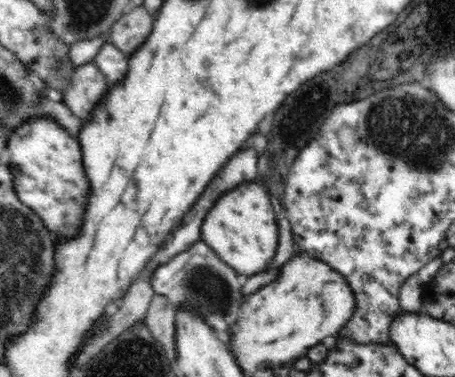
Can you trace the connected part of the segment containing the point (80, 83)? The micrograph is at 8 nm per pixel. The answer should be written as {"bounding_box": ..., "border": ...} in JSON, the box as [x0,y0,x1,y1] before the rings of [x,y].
{"bounding_box":[62,63,108,119],"border":[[[94,63],[76,66],[70,78],[70,86],[64,91],[62,101],[77,117],[89,119],[95,106],[102,103],[108,80]]]}

